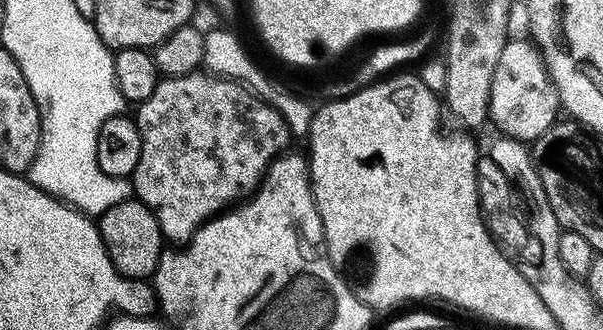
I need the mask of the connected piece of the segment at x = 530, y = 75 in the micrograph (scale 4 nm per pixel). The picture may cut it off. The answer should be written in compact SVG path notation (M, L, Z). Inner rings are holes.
M512 37L505 48L501 48L501 60L497 60L497 68L493 72L493 88L489 92L487 112L490 121L495 121L500 135L534 144L542 134L549 132L551 126L556 125L561 107L559 93L543 63L539 47L523 38Z

